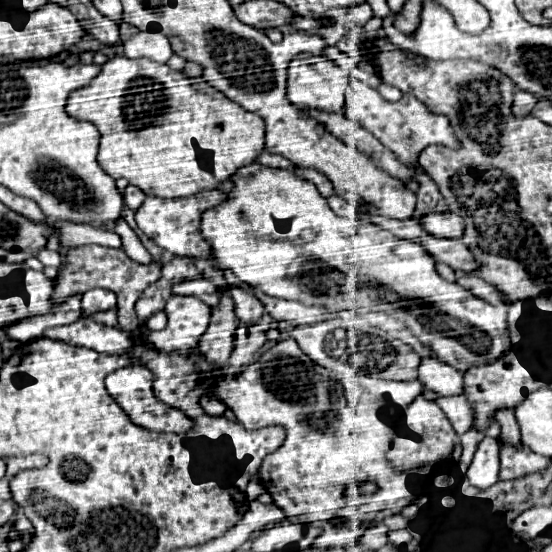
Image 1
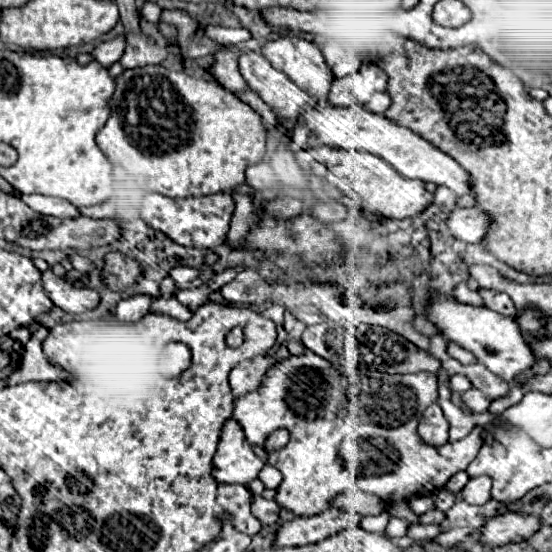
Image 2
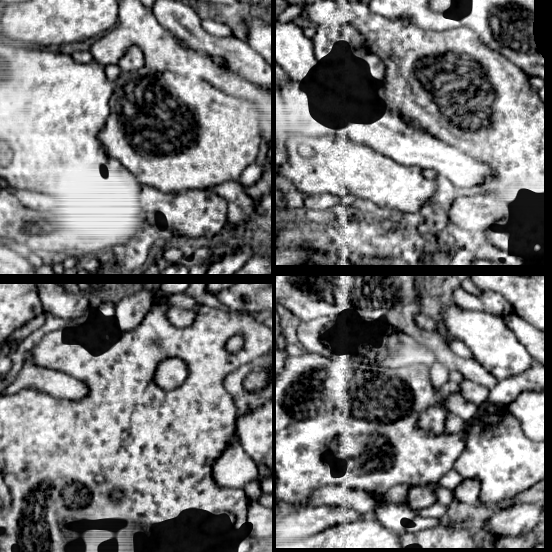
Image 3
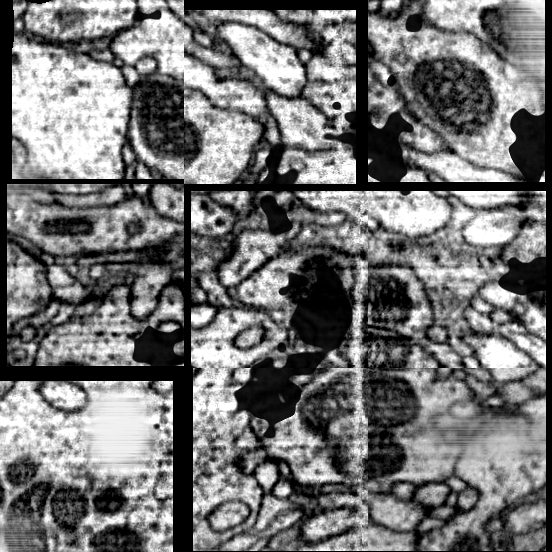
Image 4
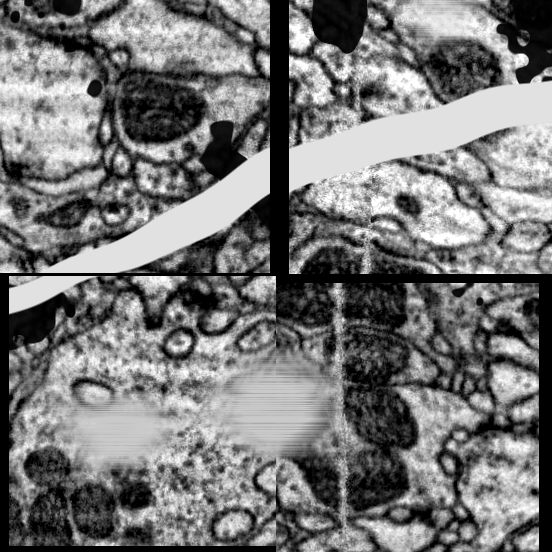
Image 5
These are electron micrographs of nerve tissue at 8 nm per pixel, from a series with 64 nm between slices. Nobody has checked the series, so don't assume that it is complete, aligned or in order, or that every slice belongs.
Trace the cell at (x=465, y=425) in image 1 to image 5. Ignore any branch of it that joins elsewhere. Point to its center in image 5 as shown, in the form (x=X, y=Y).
(x=483, y=401)

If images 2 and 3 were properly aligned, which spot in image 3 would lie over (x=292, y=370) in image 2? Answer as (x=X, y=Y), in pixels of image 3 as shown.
(x=284, y=365)

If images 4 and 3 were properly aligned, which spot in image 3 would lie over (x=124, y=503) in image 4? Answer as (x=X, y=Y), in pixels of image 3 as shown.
(x=131, y=498)

